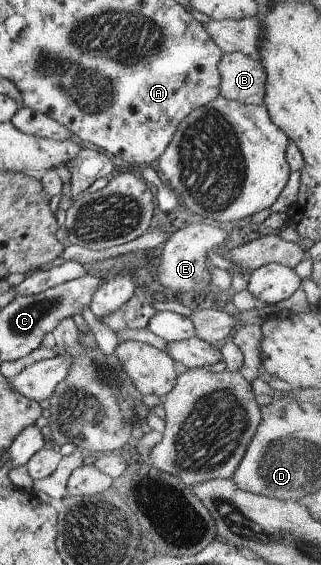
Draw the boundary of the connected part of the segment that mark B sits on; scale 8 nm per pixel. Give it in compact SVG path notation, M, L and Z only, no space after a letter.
M242 52L225 53L218 64L220 94L247 105L263 105L266 70L258 57Z

